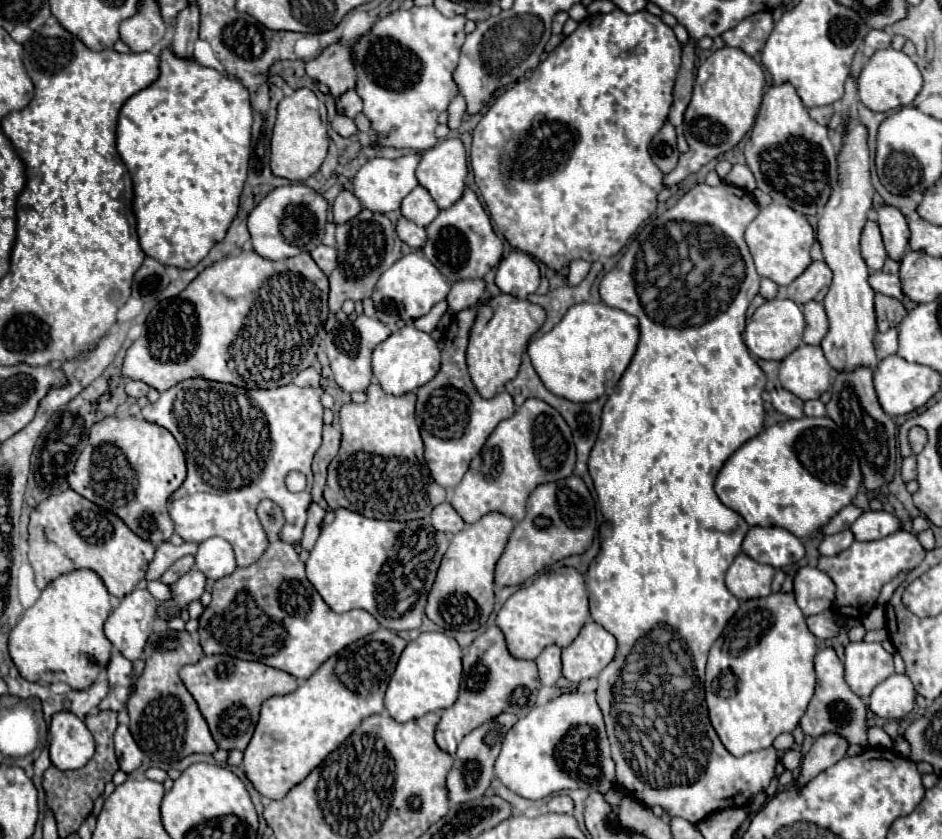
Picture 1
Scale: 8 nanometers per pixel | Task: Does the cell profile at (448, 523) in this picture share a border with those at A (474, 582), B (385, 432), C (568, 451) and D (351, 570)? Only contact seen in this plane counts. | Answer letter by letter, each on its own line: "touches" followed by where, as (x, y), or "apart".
A: touches (460, 531)
B: touches (436, 506)
C: touches (457, 512)
D: touches (438, 530)

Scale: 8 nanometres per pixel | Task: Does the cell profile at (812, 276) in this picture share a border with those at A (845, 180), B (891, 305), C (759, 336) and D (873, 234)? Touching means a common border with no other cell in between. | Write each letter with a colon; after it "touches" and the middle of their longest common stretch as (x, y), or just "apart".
A: touches (831, 278)
B: apart
C: touches (790, 300)
D: apart

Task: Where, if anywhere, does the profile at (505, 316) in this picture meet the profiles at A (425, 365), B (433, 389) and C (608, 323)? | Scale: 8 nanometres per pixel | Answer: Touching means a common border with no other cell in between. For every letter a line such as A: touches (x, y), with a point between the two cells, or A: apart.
A: apart
B: touches (467, 366)
C: touches (529, 342)

